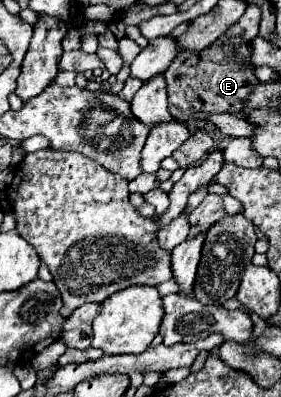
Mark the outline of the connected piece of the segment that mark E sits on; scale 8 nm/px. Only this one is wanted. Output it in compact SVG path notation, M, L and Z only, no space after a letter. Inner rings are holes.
M218 37L202 51L182 51L166 69L168 111L176 121L194 121L198 113L238 113L246 105L252 91L260 85L256 67L252 67L250 41L242 37Z

